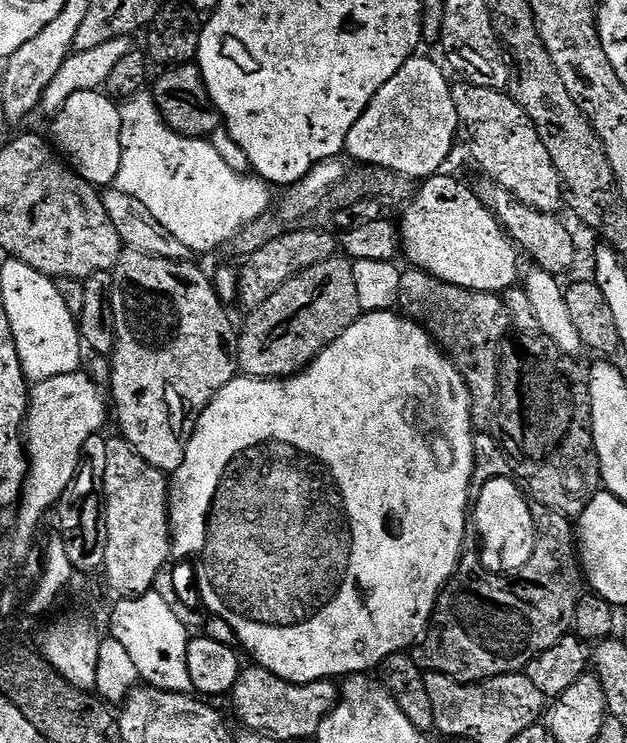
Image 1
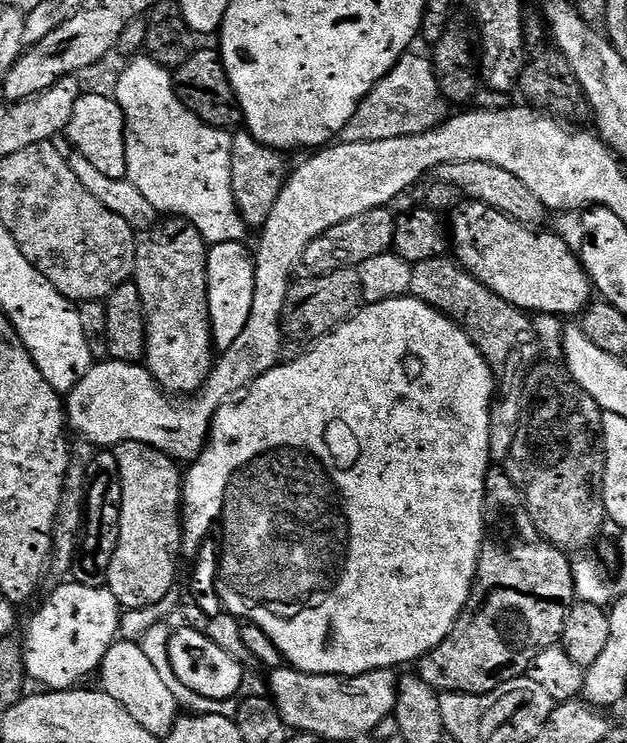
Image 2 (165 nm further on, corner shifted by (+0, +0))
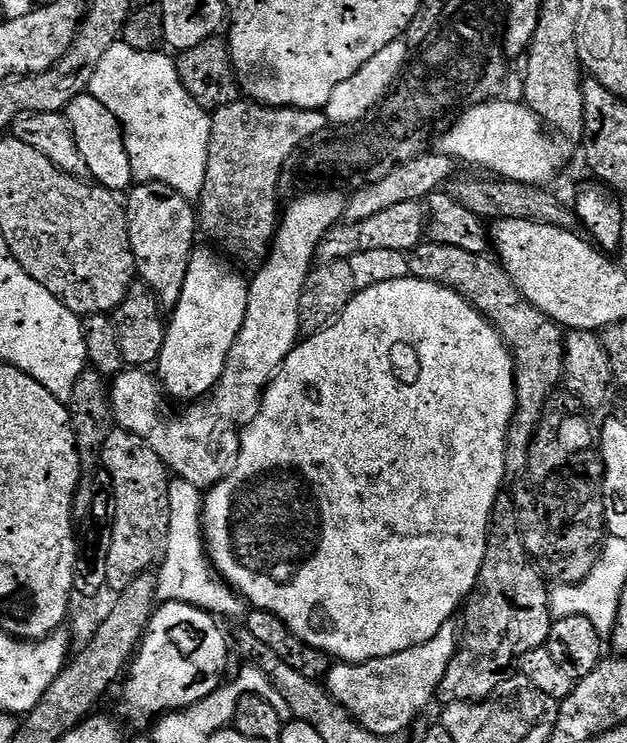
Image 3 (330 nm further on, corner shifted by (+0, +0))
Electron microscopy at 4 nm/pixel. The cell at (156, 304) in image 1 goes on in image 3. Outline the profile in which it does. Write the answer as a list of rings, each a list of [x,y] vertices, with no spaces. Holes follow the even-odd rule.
[[[140,182],[131,189],[136,212],[131,213],[132,252],[136,255],[138,276],[156,291],[165,305],[180,303],[192,254],[198,247],[198,212],[193,201],[165,184]]]

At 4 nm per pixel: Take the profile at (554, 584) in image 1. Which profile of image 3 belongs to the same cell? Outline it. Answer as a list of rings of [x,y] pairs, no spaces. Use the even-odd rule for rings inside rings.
[[[501,494],[496,500],[480,574],[466,604],[468,625],[463,625],[460,646],[440,683],[438,700],[444,706],[489,699],[511,664],[513,667],[530,650],[538,650],[548,643],[554,619],[549,608],[550,588],[526,550],[520,532],[520,514],[511,495]]]

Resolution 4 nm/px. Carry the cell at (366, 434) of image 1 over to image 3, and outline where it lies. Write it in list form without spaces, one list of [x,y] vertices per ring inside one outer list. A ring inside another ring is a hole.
[[[409,278],[409,279],[407,279],[407,280],[395,280],[395,281],[394,281],[394,282],[378,282],[378,283],[377,283],[377,284],[369,284],[369,285],[367,285],[367,287],[365,287],[365,288],[364,288],[364,289],[363,289],[363,290],[360,290],[360,291],[357,291],[357,293],[356,293],[356,297],[355,297],[355,298],[353,298],[353,299],[352,299],[352,300],[351,300],[351,301],[350,301],[350,303],[349,303],[349,304],[348,304],[348,305],[347,305],[347,306],[346,306],[346,310],[345,310],[345,311],[344,311],[344,312],[343,312],[343,313],[342,313],[342,314],[341,314],[341,316],[340,316],[340,319],[339,319],[339,320],[337,320],[337,321],[336,321],[336,323],[334,323],[334,324],[332,324],[332,325],[330,325],[330,326],[329,326],[329,327],[328,327],[328,328],[324,328],[324,329],[323,329],[323,330],[322,330],[322,331],[321,331],[321,332],[313,332],[313,333],[311,333],[311,335],[309,335],[309,336],[308,336],[308,337],[307,337],[307,338],[304,338],[304,339],[301,339],[301,340],[300,340],[300,341],[299,341],[299,343],[297,343],[297,345],[296,345],[296,349],[295,349],[295,350],[294,350],[294,351],[293,351],[293,352],[292,352],[292,353],[290,353],[290,355],[289,355],[289,356],[288,356],[288,357],[287,357],[287,358],[286,358],[286,362],[285,362],[285,363],[284,363],[284,365],[283,365],[283,366],[282,366],[282,367],[281,367],[281,368],[280,368],[280,370],[279,370],[279,372],[277,372],[277,374],[276,374],[276,376],[275,376],[275,377],[274,377],[274,378],[273,378],[273,380],[272,380],[272,385],[271,385],[271,386],[270,386],[270,387],[269,387],[269,388],[268,388],[268,389],[267,389],[267,390],[265,390],[265,391],[264,391],[264,400],[263,400],[263,401],[262,401],[262,402],[261,402],[261,403],[260,403],[260,411],[259,411],[259,412],[257,412],[257,414],[256,414],[256,416],[255,416],[255,417],[254,417],[254,419],[253,419],[253,420],[250,420],[250,421],[248,421],[248,423],[247,423],[247,425],[246,425],[246,427],[245,427],[245,428],[244,428],[244,429],[243,429],[243,432],[242,432],[242,437],[241,437],[241,448],[240,448],[240,457],[239,457],[239,458],[238,458],[238,462],[237,462],[237,463],[236,463],[236,465],[235,465],[235,466],[234,466],[234,470],[233,470],[233,471],[232,471],[232,472],[231,472],[231,473],[230,473],[230,475],[228,475],[228,477],[226,477],[226,479],[225,479],[225,480],[223,480],[223,481],[222,481],[222,482],[221,482],[221,484],[215,484],[215,486],[214,486],[214,487],[213,487],[213,488],[210,488],[210,489],[207,489],[207,492],[206,492],[206,495],[205,495],[205,496],[204,496],[204,508],[205,508],[205,524],[204,524],[204,530],[205,530],[205,533],[206,533],[206,547],[207,547],[207,549],[208,549],[208,551],[209,551],[209,553],[210,553],[210,555],[211,555],[211,557],[212,557],[212,563],[213,563],[213,565],[214,565],[214,567],[215,567],[215,569],[216,569],[216,571],[217,571],[217,572],[219,572],[219,573],[220,573],[220,575],[221,575],[221,576],[223,576],[223,577],[224,577],[224,579],[225,579],[225,580],[227,580],[227,581],[228,581],[228,583],[229,583],[229,584],[231,584],[231,585],[232,585],[232,587],[233,587],[233,588],[235,588],[235,589],[236,589],[236,591],[237,591],[237,592],[239,592],[239,593],[240,593],[240,595],[241,595],[241,596],[243,596],[243,597],[244,597],[244,599],[245,599],[245,600],[247,600],[247,601],[248,601],[248,603],[249,603],[249,605],[251,605],[251,607],[252,607],[252,608],[253,608],[253,609],[256,609],[256,610],[259,610],[259,611],[262,611],[262,612],[269,612],[269,613],[270,613],[270,614],[274,614],[274,615],[275,615],[275,616],[277,616],[277,617],[278,617],[278,618],[282,618],[282,622],[286,622],[286,626],[290,626],[290,630],[291,630],[291,631],[292,631],[292,633],[293,633],[293,634],[294,634],[294,635],[296,635],[296,636],[297,636],[297,637],[298,637],[298,638],[302,638],[302,642],[306,642],[306,643],[307,643],[307,644],[309,644],[309,645],[310,645],[310,646],[314,646],[314,647],[315,647],[315,648],[317,648],[317,649],[318,649],[318,650],[322,650],[322,651],[323,651],[323,652],[324,652],[324,653],[325,653],[325,654],[326,654],[326,655],[328,655],[328,657],[330,657],[330,658],[331,658],[331,659],[332,659],[332,660],[333,660],[333,661],[336,661],[336,662],[343,662],[343,663],[345,663],[345,664],[365,664],[365,662],[367,662],[367,661],[368,661],[368,660],[373,660],[373,659],[374,659],[374,658],[386,658],[386,657],[387,657],[387,656],[389,656],[389,655],[390,655],[390,654],[398,654],[398,653],[399,653],[399,652],[401,652],[401,651],[402,651],[402,650],[410,650],[410,649],[411,649],[411,648],[413,648],[413,647],[414,647],[414,646],[418,646],[418,645],[419,645],[419,644],[421,644],[421,643],[422,643],[422,642],[430,642],[430,641],[431,641],[431,640],[433,640],[433,639],[434,639],[434,638],[435,638],[435,636],[436,636],[436,635],[437,635],[437,634],[438,634],[438,630],[442,630],[442,626],[443,626],[443,625],[444,625],[444,624],[446,624],[446,623],[449,623],[449,621],[451,621],[451,620],[452,620],[452,619],[453,619],[453,617],[452,617],[452,615],[454,615],[454,614],[455,614],[455,612],[456,612],[456,611],[458,611],[458,610],[459,610],[459,608],[460,608],[460,611],[461,611],[461,608],[462,608],[462,605],[463,605],[463,604],[464,604],[464,603],[465,603],[465,601],[467,601],[467,600],[468,600],[468,599],[469,599],[469,597],[471,597],[471,595],[472,595],[472,593],[473,593],[473,591],[474,591],[474,589],[475,589],[475,586],[476,586],[476,581],[477,581],[477,580],[479,580],[479,579],[480,579],[480,577],[481,577],[481,574],[480,574],[480,571],[481,571],[481,570],[482,570],[482,562],[483,562],[483,561],[484,561],[484,559],[485,559],[485,558],[486,558],[486,546],[487,546],[487,545],[488,545],[488,525],[489,525],[489,524],[491,524],[491,523],[492,523],[492,511],[493,511],[493,510],[494,510],[494,506],[495,506],[495,505],[496,505],[496,500],[497,500],[497,498],[499,498],[499,496],[501,496],[501,494],[502,494],[502,489],[503,489],[503,488],[500,488],[500,487],[502,487],[502,486],[503,486],[503,484],[504,484],[504,480],[505,480],[505,481],[506,481],[506,452],[507,452],[507,450],[508,450],[508,427],[509,427],[509,426],[511,426],[511,425],[512,425],[512,416],[513,416],[513,415],[514,415],[514,414],[515,414],[515,412],[516,412],[516,361],[515,361],[515,360],[514,360],[514,359],[513,359],[513,356],[512,356],[512,353],[511,353],[511,351],[510,351],[510,349],[509,349],[509,347],[508,347],[508,345],[507,345],[507,344],[506,344],[506,343],[505,343],[505,340],[504,340],[504,338],[503,338],[503,336],[501,336],[501,334],[500,334],[500,331],[498,331],[498,329],[496,329],[496,327],[495,327],[495,325],[493,325],[493,324],[492,324],[492,323],[491,323],[491,321],[489,321],[489,320],[488,320],[488,319],[487,319],[487,317],[485,317],[485,316],[484,316],[484,315],[483,315],[483,313],[481,313],[481,312],[480,312],[480,311],[479,311],[479,309],[477,309],[477,308],[476,308],[476,307],[474,307],[474,305],[473,305],[473,304],[472,304],[472,303],[471,303],[471,302],[469,302],[469,301],[468,301],[468,300],[467,300],[467,299],[466,299],[466,298],[462,298],[462,297],[461,297],[461,296],[460,296],[460,295],[458,295],[458,293],[456,293],[456,292],[455,292],[455,291],[454,291],[454,290],[450,290],[450,289],[449,289],[449,288],[443,288],[443,286],[442,286],[442,285],[440,285],[440,284],[435,284],[435,283],[434,283],[434,282],[430,282],[430,281],[429,281],[429,280],[418,280],[418,279],[415,279],[415,278]]]

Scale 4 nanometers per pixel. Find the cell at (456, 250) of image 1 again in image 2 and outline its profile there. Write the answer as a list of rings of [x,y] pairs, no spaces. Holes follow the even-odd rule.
[[[479,202],[461,203],[450,219],[450,248],[456,251],[456,263],[514,307],[523,308],[529,314],[549,312],[569,318],[583,313],[593,299],[592,282],[580,265],[579,255],[562,237],[520,224]]]

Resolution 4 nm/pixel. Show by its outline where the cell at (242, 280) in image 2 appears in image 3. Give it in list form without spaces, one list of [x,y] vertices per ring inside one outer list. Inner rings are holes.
[[[197,247],[192,254],[180,303],[175,305],[176,313],[171,313],[168,337],[158,361],[164,390],[183,402],[195,402],[209,395],[224,377],[230,350],[240,337],[248,310],[249,281],[220,264],[221,253],[208,248]]]

